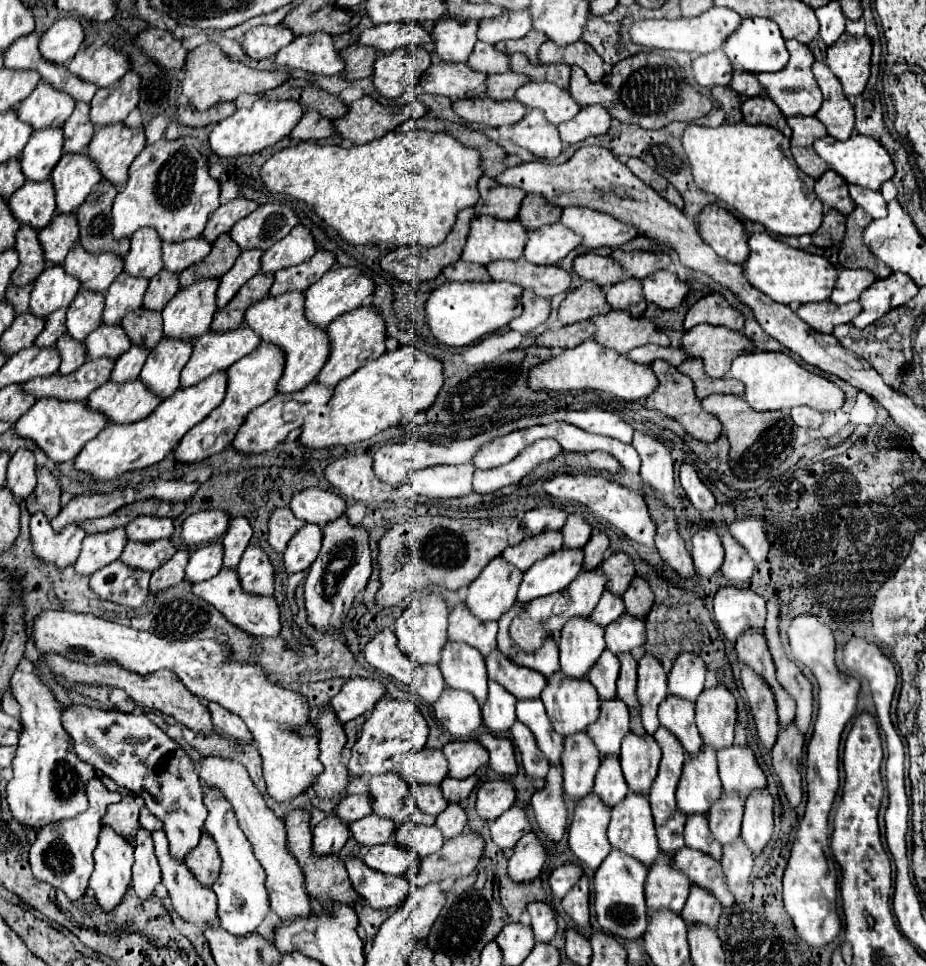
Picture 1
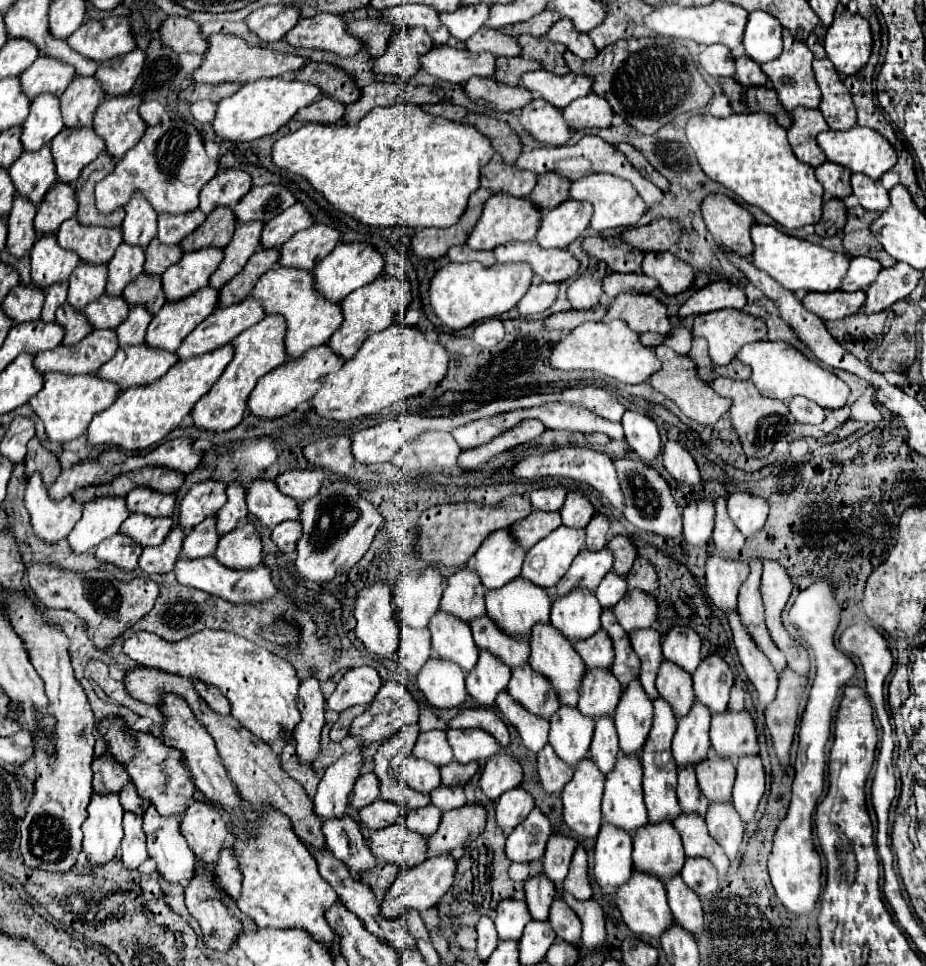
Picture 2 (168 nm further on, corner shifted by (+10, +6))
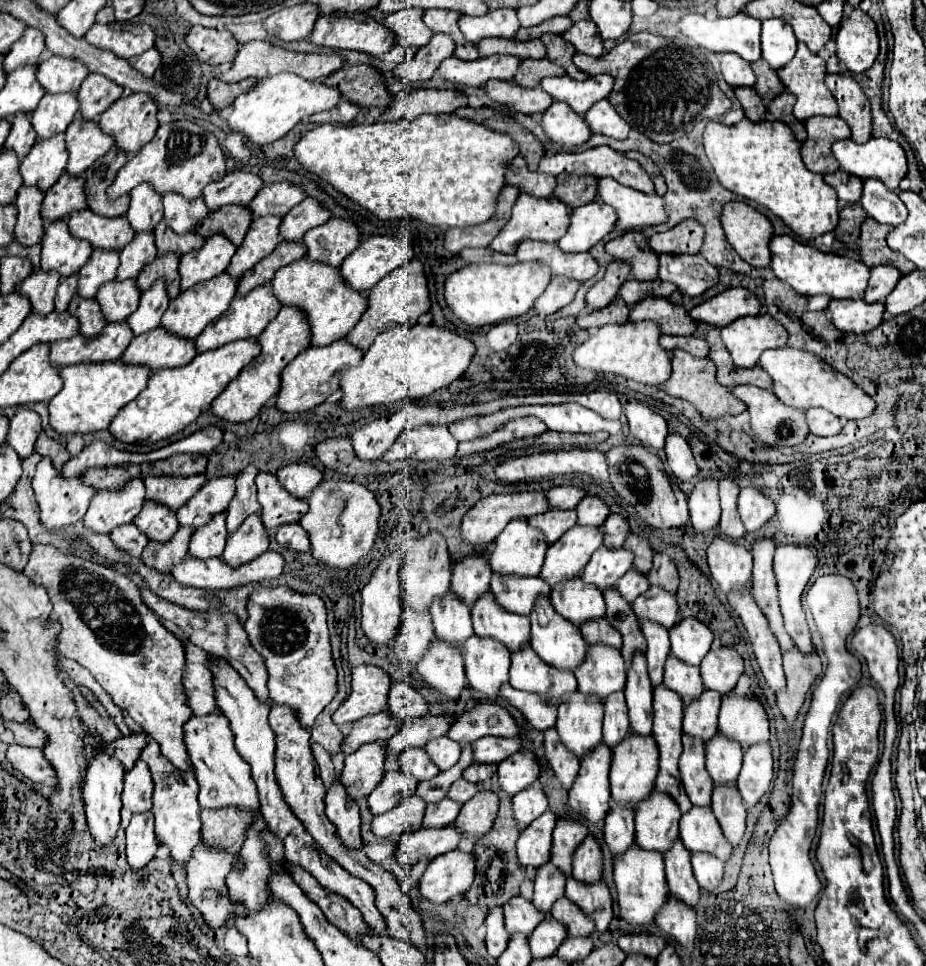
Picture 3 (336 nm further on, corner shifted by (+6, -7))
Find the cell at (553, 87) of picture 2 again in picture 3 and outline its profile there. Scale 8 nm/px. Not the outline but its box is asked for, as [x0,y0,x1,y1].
[539,73,615,115]

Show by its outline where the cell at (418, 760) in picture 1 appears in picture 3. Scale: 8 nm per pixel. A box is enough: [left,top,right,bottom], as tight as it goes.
[425,737,461,769]

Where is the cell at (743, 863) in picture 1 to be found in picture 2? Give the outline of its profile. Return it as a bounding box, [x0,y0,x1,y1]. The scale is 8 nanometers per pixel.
[705,804,743,862]

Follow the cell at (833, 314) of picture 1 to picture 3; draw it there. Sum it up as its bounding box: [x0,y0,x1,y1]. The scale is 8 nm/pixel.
[829,299,883,333]

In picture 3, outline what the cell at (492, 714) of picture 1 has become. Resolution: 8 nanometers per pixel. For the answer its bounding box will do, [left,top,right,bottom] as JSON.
[465,635,509,695]

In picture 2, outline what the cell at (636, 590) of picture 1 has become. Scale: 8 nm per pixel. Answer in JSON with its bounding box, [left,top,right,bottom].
[625,558,659,594]

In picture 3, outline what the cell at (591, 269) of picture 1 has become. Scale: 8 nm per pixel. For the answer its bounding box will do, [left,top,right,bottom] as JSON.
[607,231,659,281]

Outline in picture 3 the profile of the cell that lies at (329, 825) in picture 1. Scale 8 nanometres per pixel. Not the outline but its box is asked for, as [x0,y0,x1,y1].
[341,741,385,801]

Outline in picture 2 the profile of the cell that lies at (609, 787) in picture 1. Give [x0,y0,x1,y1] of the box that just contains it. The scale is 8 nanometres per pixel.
[589,718,619,776]

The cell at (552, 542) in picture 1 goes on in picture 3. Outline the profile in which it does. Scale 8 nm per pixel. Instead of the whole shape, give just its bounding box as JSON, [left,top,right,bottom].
[529,507,577,543]

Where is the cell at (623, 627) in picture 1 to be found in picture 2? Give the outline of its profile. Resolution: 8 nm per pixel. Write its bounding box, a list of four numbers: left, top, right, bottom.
[613,590,657,634]

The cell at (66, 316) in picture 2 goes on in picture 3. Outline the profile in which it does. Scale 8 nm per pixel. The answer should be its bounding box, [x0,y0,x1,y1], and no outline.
[67,295,105,337]

